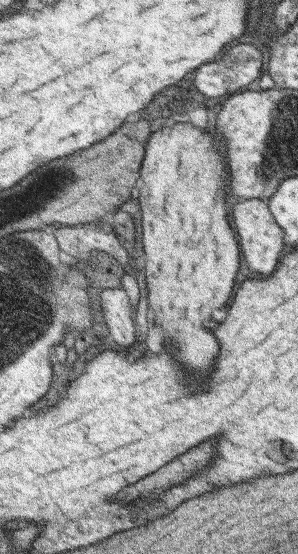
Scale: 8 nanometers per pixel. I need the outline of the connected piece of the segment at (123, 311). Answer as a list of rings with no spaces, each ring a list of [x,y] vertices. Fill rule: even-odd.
[[[122,288],[105,289],[101,292],[104,319],[110,329],[110,338],[119,345],[136,342],[132,308]]]

